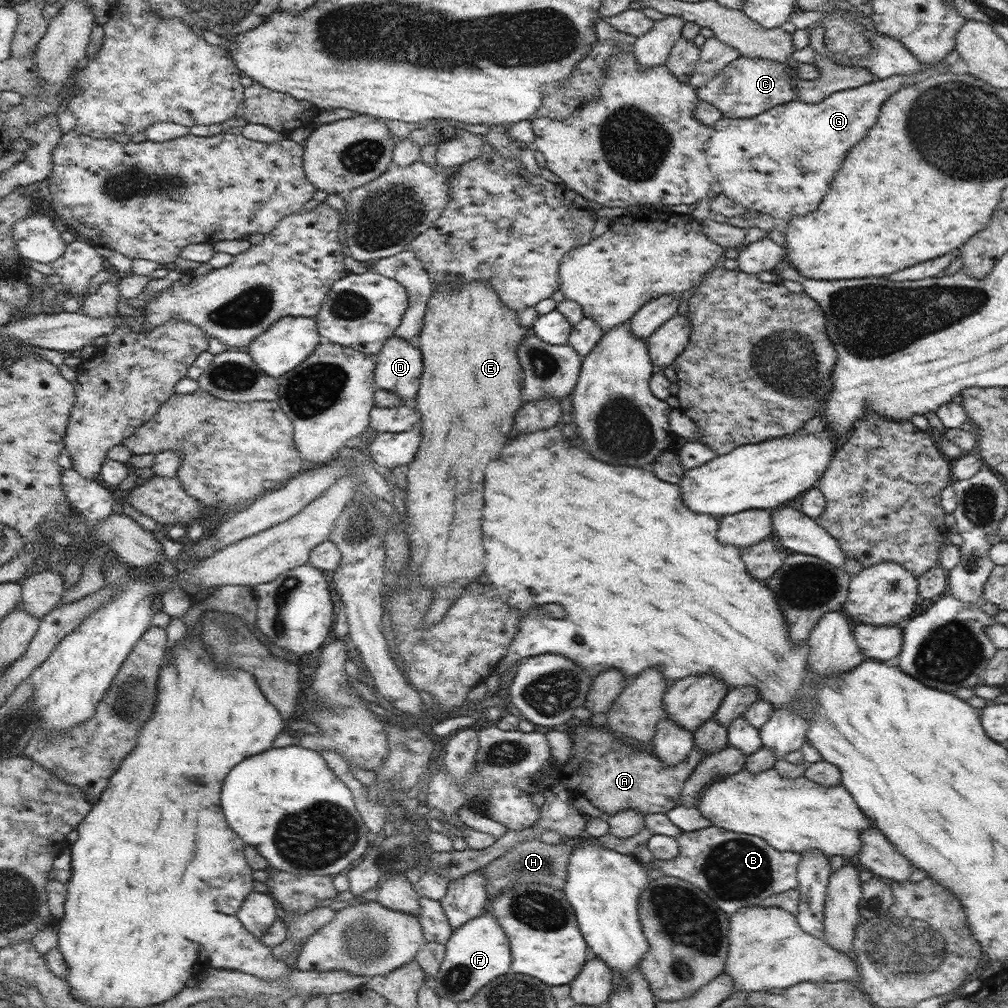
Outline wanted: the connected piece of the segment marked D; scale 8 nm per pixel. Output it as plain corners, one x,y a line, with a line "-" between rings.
392,335
377,355
375,363
375,381
378,388
392,391
401,396
405,402
414,403
419,391
421,374
423,371
423,356
418,345
404,340
402,337

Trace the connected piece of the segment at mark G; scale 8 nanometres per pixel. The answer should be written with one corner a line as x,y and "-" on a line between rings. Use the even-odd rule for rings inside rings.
938,65
926,67
918,76
877,79
856,89
840,90
817,103
790,101
766,110
752,119
723,117
713,128
706,151
709,169
714,180
718,180
722,187
721,194
742,204
748,211
771,214
787,221
793,216
806,216
809,212
816,211
830,190
832,178
836,176
836,170
844,162
846,154
868,135
887,99
898,90
945,70
944,65

